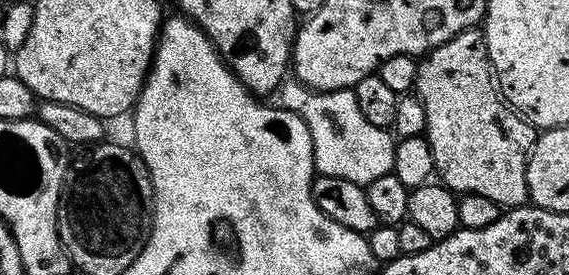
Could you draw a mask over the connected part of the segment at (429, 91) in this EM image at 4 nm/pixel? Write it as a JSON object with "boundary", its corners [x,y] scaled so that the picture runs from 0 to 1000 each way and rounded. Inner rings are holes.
{"boundary":[[[833,98],[814,113],[745,196],[733,244],[729,338],[750,404],[750,462],[743,491],[754,509],[757,564],[763,567],[763,618],[773,669],[805,709],[854,713],[888,760],[910,760],[930,731],[926,593],[947,484],[880,349],[866,273],[851,102]]]}

